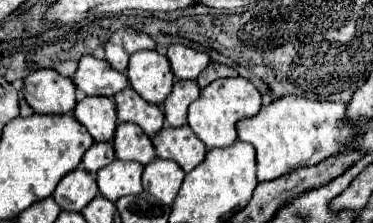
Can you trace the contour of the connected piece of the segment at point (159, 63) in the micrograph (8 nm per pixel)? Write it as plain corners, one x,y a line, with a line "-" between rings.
156,50
134,52
128,60
126,76
130,86
150,104
160,106
172,92
174,74
170,70
170,62

